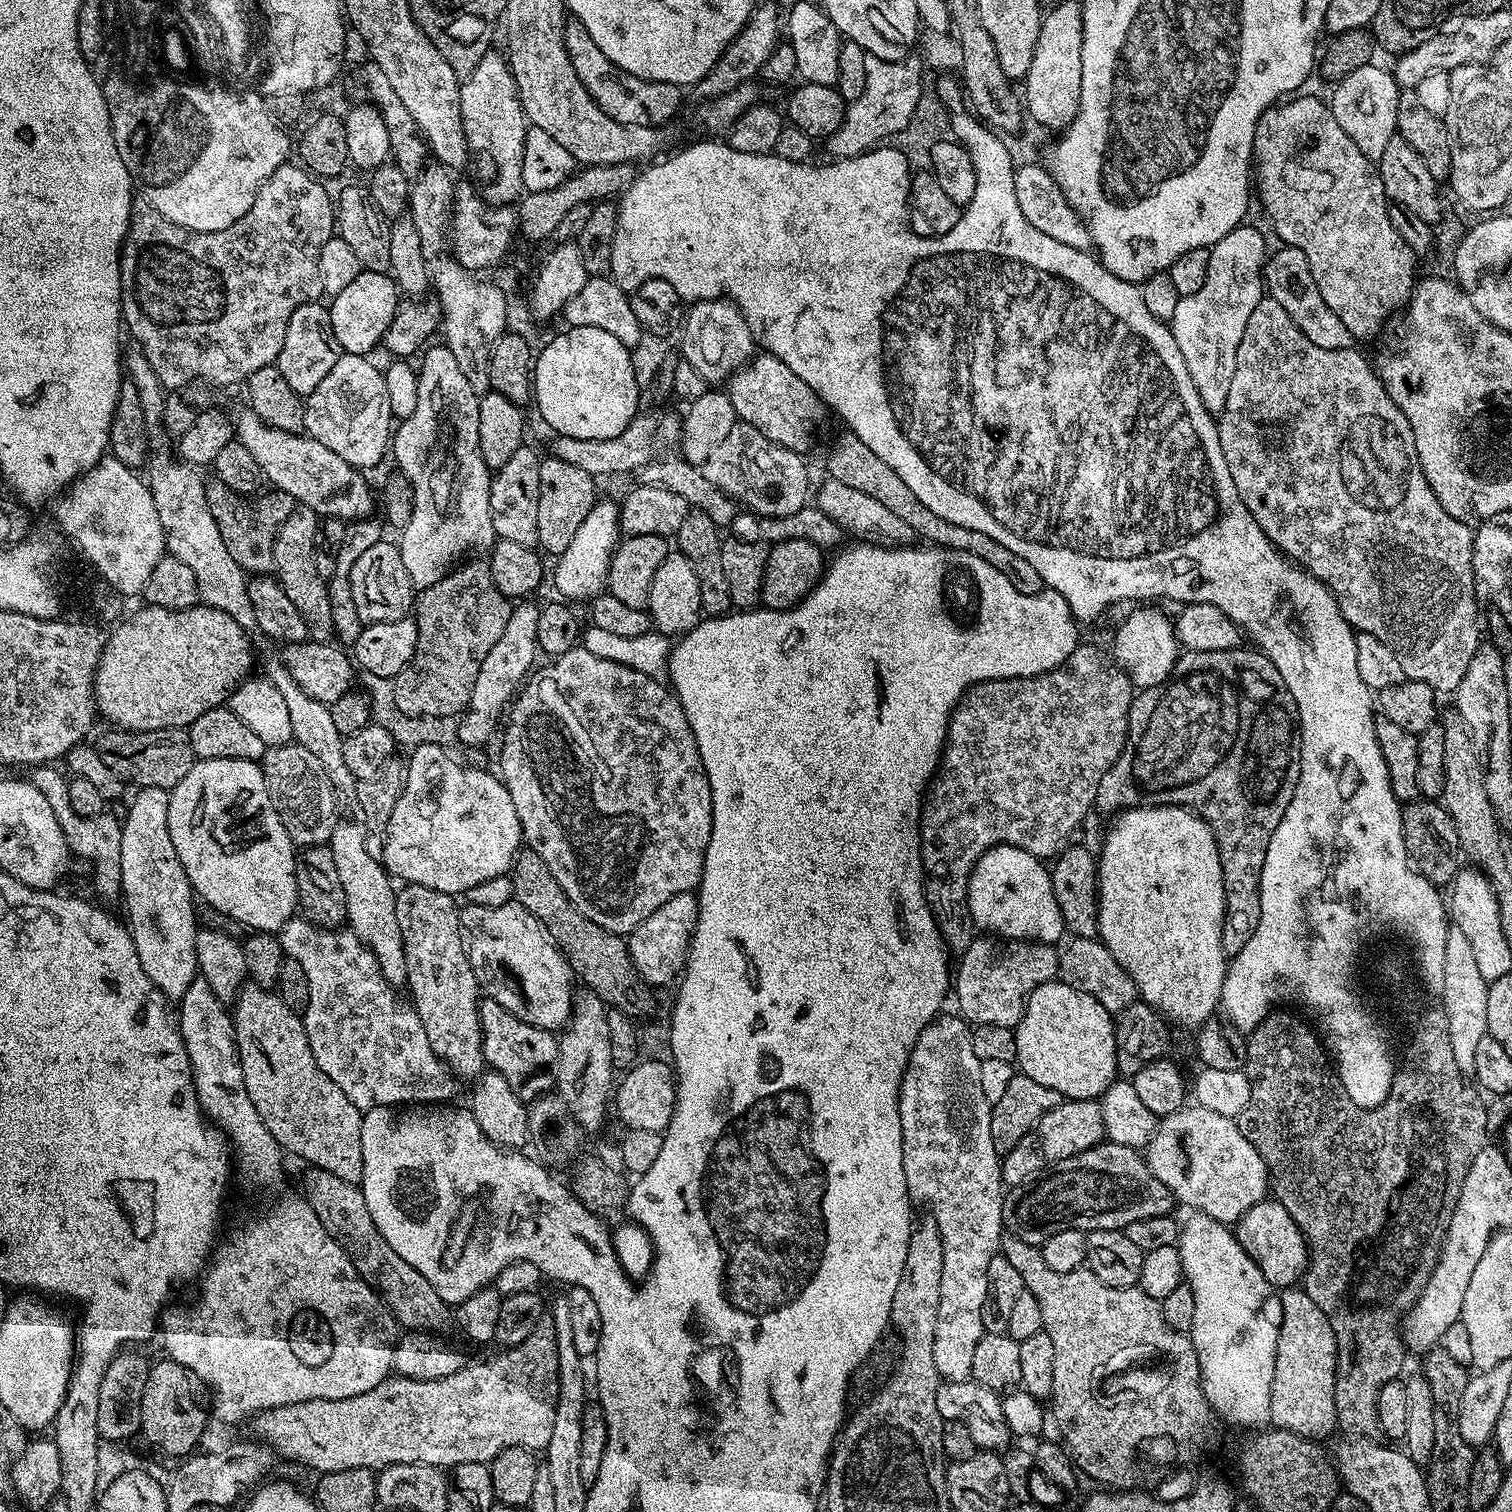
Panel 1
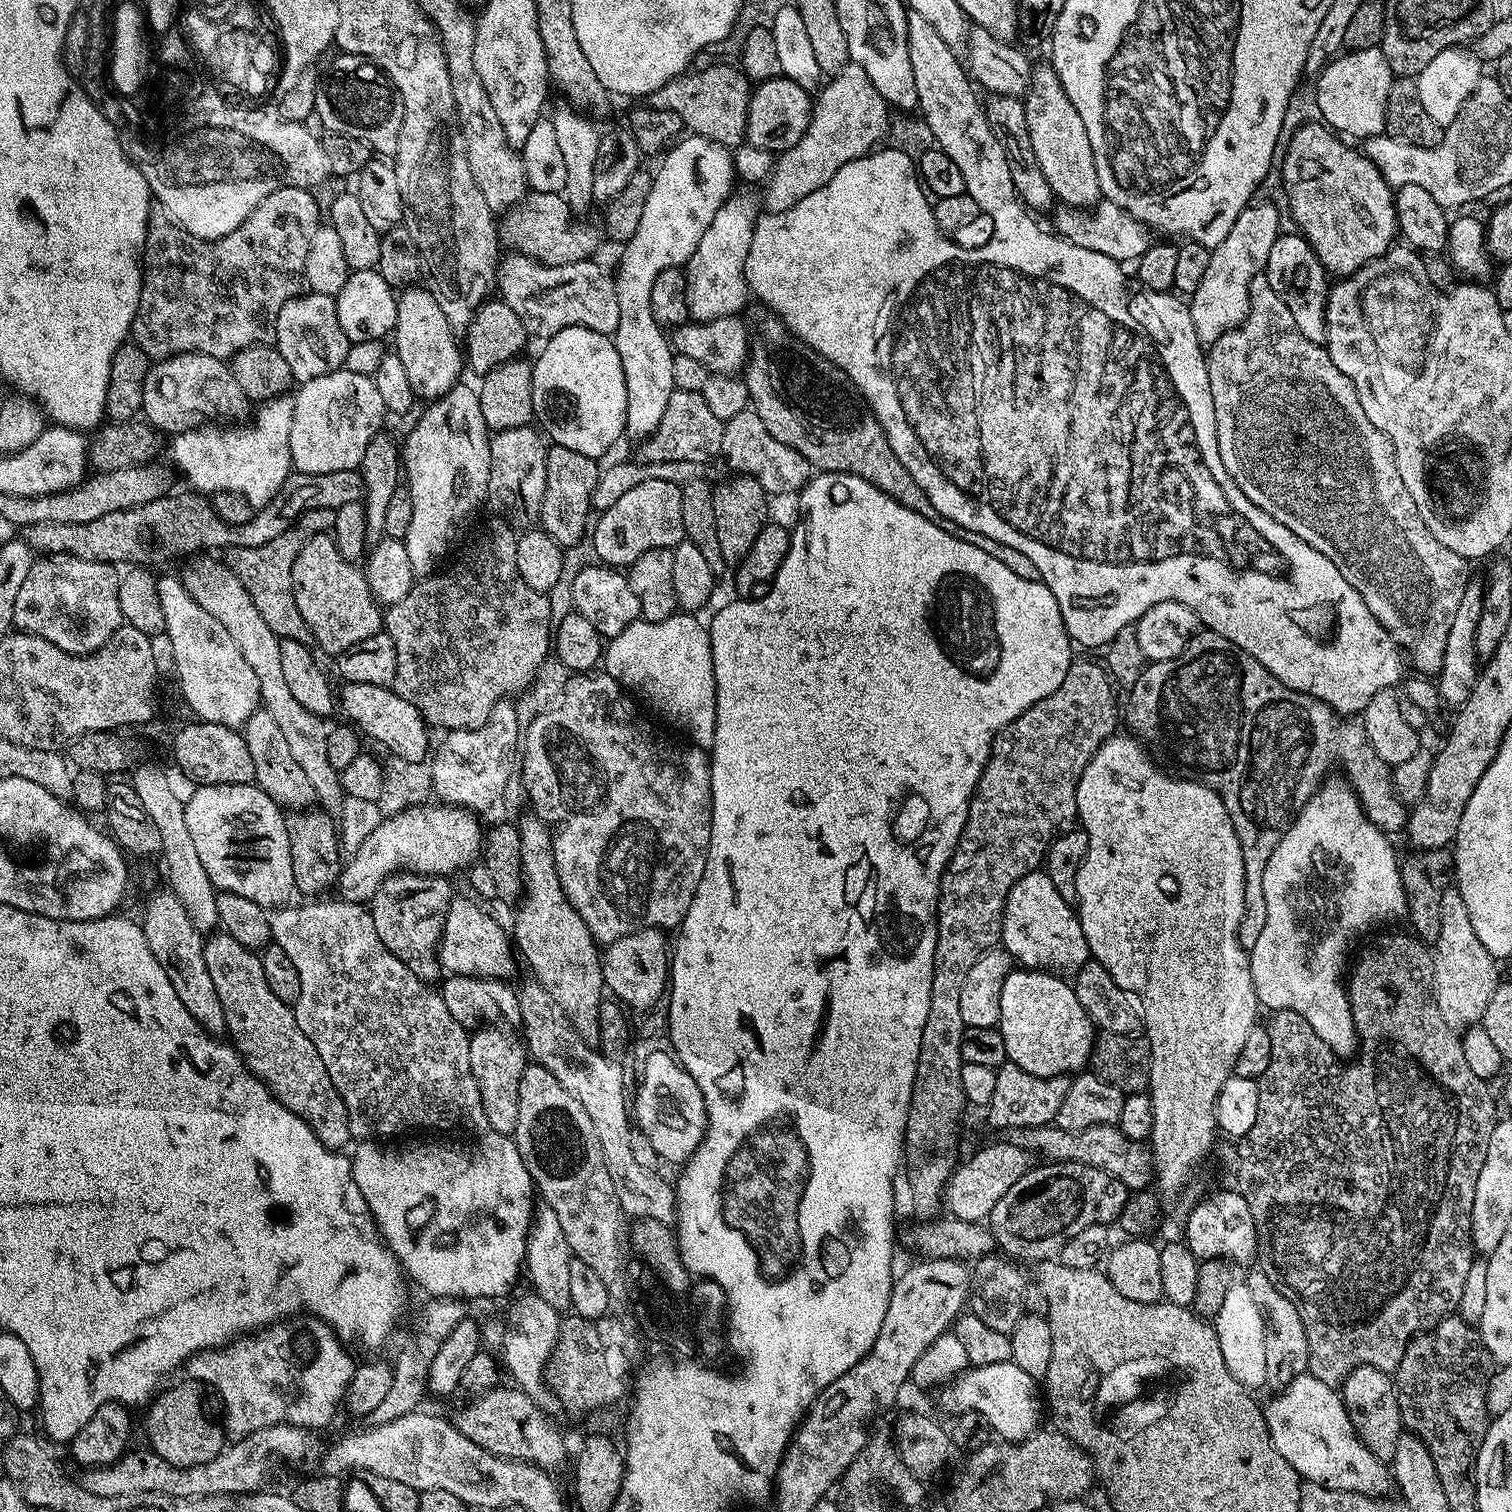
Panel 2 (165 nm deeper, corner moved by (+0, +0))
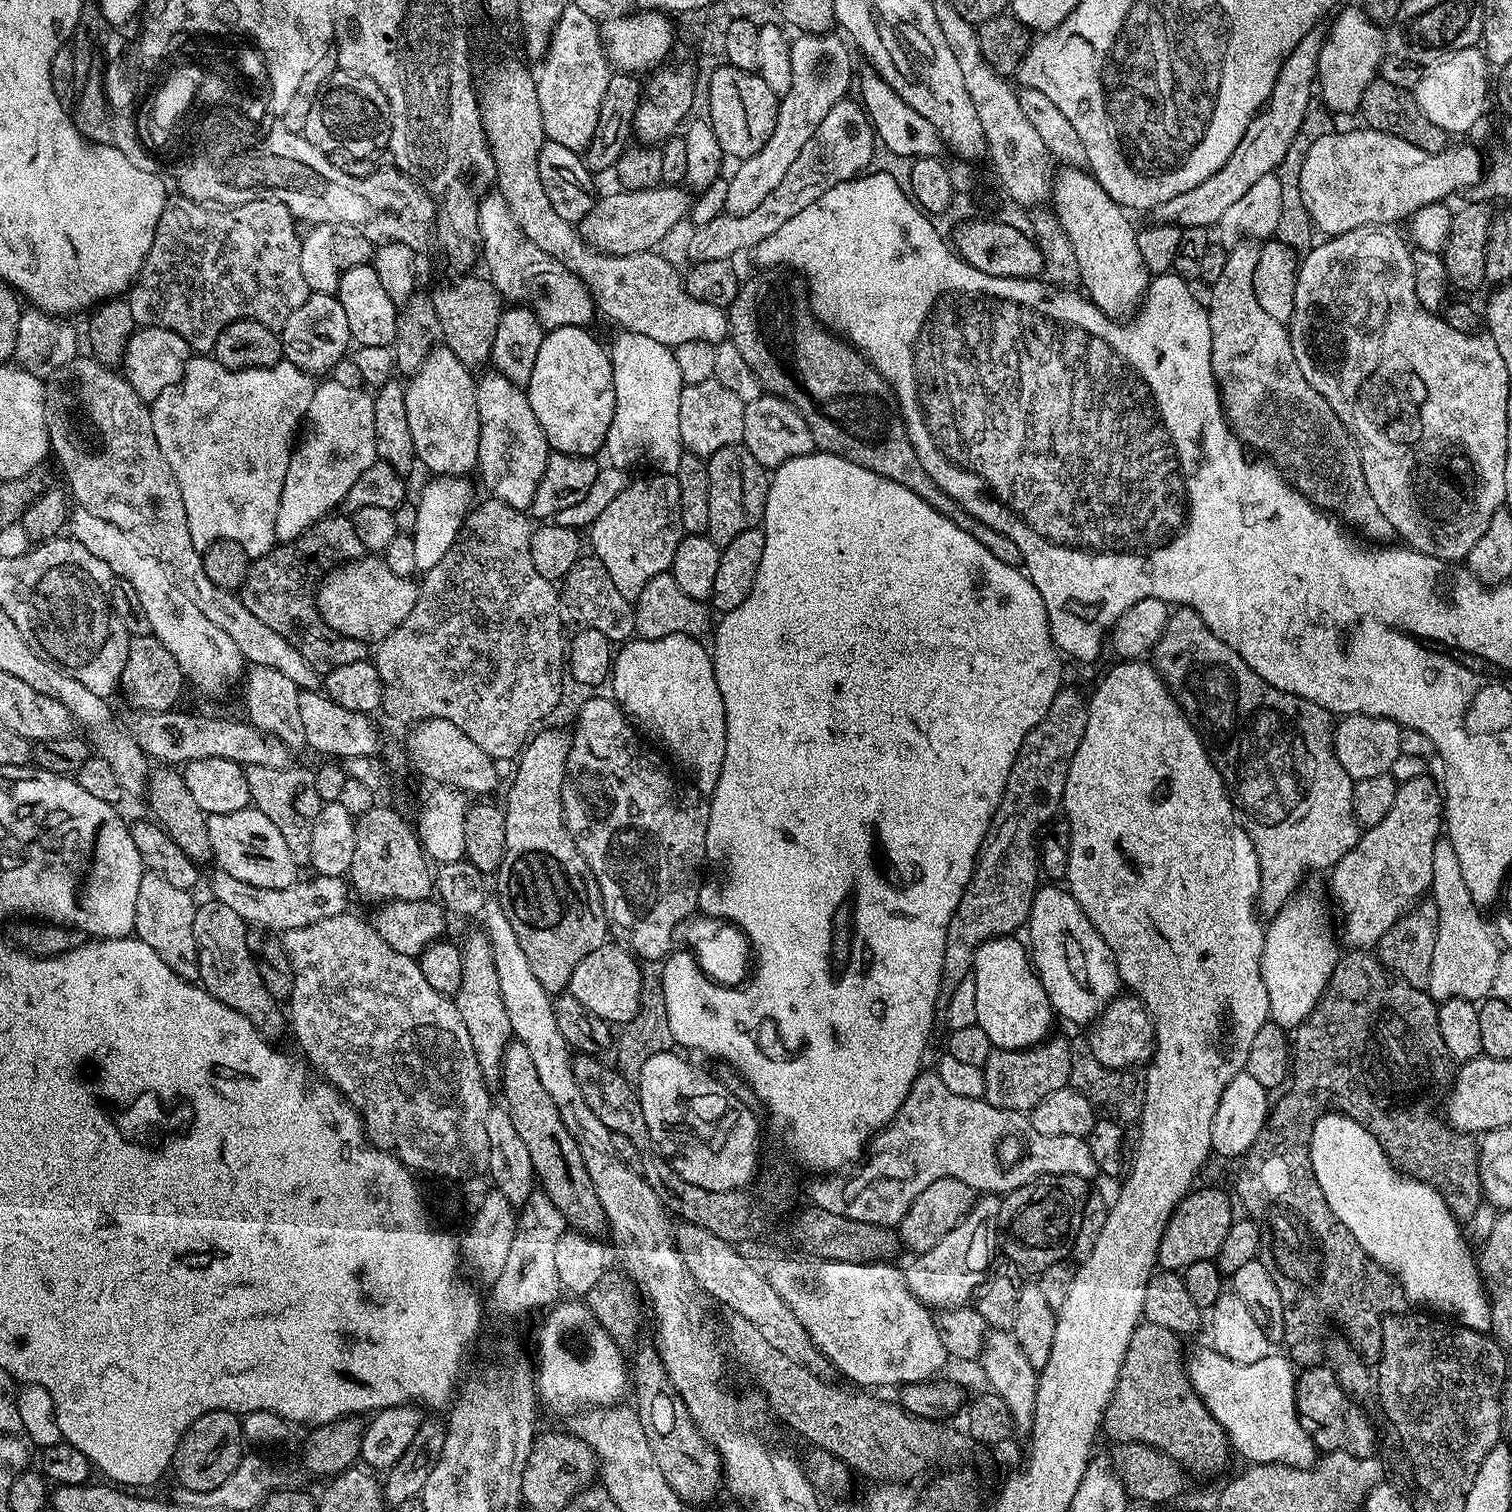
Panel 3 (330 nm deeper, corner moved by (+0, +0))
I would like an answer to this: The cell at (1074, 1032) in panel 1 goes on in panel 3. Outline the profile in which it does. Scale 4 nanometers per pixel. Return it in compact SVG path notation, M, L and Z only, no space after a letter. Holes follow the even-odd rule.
M1010 935L988 940L978 946L972 959L970 979L974 982L978 1009L976 1025L986 1030L986 1038L990 1038L993 1049L1030 1048L1049 1039L1053 1031L1054 1013L1050 998L1032 966L1025 945L1020 945L1016 939L1015 935Z

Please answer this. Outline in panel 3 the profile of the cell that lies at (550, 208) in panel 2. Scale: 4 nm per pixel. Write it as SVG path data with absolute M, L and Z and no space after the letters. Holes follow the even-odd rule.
M661 186L650 190L615 190L600 196L578 223L581 238L599 252L621 256L653 251L672 231L680 219L689 215L693 197L684 186Z

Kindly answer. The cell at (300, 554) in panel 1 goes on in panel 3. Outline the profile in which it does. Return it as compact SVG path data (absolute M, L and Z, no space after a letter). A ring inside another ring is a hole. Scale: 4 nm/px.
M365 554L359 560L350 560L333 568L321 579L315 594L316 609L326 626L330 626L330 630L372 646L387 638L399 626L402 618L410 614L419 593L417 581L413 577L394 574L394 570L390 570L390 566L386 566L386 562L379 555Z

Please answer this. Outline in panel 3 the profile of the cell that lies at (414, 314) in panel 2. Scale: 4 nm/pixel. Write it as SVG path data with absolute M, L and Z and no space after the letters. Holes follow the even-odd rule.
M437 346L430 350L430 354L422 362L422 366L418 366L416 372L411 373L407 377L404 384L404 393L406 394L406 423L410 426L410 438L414 438L414 450L416 451L417 461L432 471L432 474L468 474L468 472L477 467L476 459L478 458L478 438L480 437L480 419L478 418L478 406L476 405L476 380L473 373L462 362L458 362L458 358L454 358L454 350Z

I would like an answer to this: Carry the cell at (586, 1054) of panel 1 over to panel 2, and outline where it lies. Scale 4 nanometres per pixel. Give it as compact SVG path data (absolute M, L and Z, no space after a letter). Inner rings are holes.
M534 814L518 820L520 829L520 878L522 891L512 916L510 936L524 955L531 975L558 1002L570 1022L582 1034L597 1033L599 1008L605 995L604 965L598 941L582 922L578 910L566 898L552 857L552 836L548 826Z

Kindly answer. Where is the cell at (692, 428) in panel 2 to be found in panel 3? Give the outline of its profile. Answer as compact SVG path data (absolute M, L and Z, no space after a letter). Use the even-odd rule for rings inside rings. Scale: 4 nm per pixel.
M715 378L697 384L684 384L679 407L680 443L695 456L713 456L722 446L734 446L743 441L742 414L744 404L731 390L726 390Z

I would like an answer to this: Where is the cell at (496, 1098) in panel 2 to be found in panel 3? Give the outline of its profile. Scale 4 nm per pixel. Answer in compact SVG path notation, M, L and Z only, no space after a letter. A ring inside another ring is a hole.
M477 930L465 938L459 945L462 960L462 982L458 986L454 1003L462 1022L466 1022L466 1034L470 1034L470 1042L474 1046L474 1054L478 1058L480 1075L484 1083L496 1086L500 1083L500 1067L506 1046L513 1039L510 1030L510 1018L506 1018L506 1006L502 1006L502 992L498 986L498 970L494 970L492 947L487 935Z

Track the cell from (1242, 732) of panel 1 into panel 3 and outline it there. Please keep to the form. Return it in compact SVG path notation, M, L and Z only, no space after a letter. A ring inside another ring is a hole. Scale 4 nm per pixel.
M1180 606L1169 615L1166 622L1166 630L1162 634L1160 641L1156 643L1154 649L1155 656L1154 667L1156 671L1164 679L1164 684L1168 691L1180 703L1180 709L1183 710L1189 722L1195 726L1197 734L1200 735L1200 741L1204 744L1204 749L1208 751L1208 757L1212 759L1212 765L1220 771L1220 777L1223 778L1224 785L1228 788L1228 794L1232 798L1232 807L1241 826L1244 828L1244 832L1252 839L1256 856L1260 860L1260 889L1256 895L1256 907L1259 915L1265 921L1270 922L1284 909L1284 905L1297 895L1298 889L1296 887L1303 882L1304 875L1311 868L1331 870L1347 852L1354 850L1354 846L1360 841L1362 835L1362 825L1356 819L1353 808L1354 782L1346 774L1346 770L1342 770L1342 766L1336 757L1336 752L1332 748L1332 734L1334 731L1333 713L1327 712L1322 706L1318 706L1306 698L1298 698L1294 694L1283 692L1274 686L1270 686L1270 682L1266 682L1257 672L1250 670L1250 666L1246 666L1244 659L1234 650L1230 650L1230 646L1226 646L1226 642L1222 642L1222 638L1215 636L1202 622L1200 615L1192 608Z

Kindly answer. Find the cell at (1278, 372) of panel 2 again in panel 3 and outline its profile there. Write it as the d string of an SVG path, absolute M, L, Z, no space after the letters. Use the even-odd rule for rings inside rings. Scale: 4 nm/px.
M1246 239L1231 245L1222 275L1211 285L1212 301L1206 304L1212 338L1212 373L1220 389L1223 415L1241 444L1253 453L1260 452L1256 454L1275 464L1288 477L1292 487L1310 503L1339 518L1349 529L1357 528L1365 536L1365 541L1391 541L1388 539L1393 539L1392 527L1390 522L1386 522L1386 514L1378 510L1378 502L1374 502L1370 486L1366 486L1365 463L1353 437L1341 424L1339 416L1333 413L1326 398L1322 398L1322 394L1318 394L1318 390L1314 390L1314 386L1310 386L1310 382L1302 376L1292 353L1289 329L1270 318L1258 302L1258 294L1254 292L1254 270L1258 270L1259 253L1260 244L1255 240Z

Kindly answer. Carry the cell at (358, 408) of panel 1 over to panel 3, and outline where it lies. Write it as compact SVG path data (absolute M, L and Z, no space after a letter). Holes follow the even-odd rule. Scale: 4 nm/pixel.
M330 378L317 383L314 398L310 398L308 414L302 421L298 443L292 449L290 466L286 470L286 482L282 482L282 498L276 519L276 539L280 542L296 540L310 526L324 516L335 513L343 505L350 486L378 459L374 446L374 402L364 388L342 386Z

